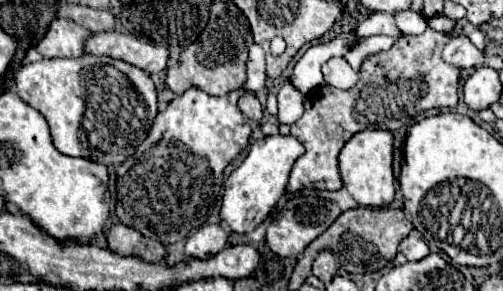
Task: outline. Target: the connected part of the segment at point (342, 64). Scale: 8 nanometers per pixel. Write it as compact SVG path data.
M333 57L323 65L323 77L325 83L337 89L351 89L357 83L357 73L351 69L351 65L343 57Z

